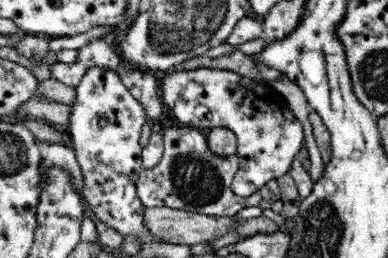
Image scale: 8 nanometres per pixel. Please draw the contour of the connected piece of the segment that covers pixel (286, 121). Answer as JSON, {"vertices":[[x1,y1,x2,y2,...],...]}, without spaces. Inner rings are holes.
{"vertices":[[199,67,193,70,179,70,167,76,162,82,162,100,169,120,179,126,225,127,235,133,239,168,231,181,231,190,238,197,250,197,270,180,277,180,290,169,290,164,300,149,303,140,301,123,287,105,283,96,268,82,253,81,228,70]]}

